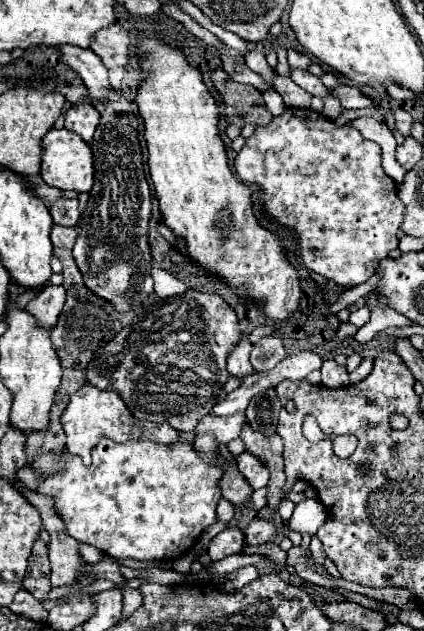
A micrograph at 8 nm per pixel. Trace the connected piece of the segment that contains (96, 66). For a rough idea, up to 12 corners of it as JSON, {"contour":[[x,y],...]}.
{"contour":[[58,46],[62,62],[80,74],[96,100],[108,70],[90,48]]}

